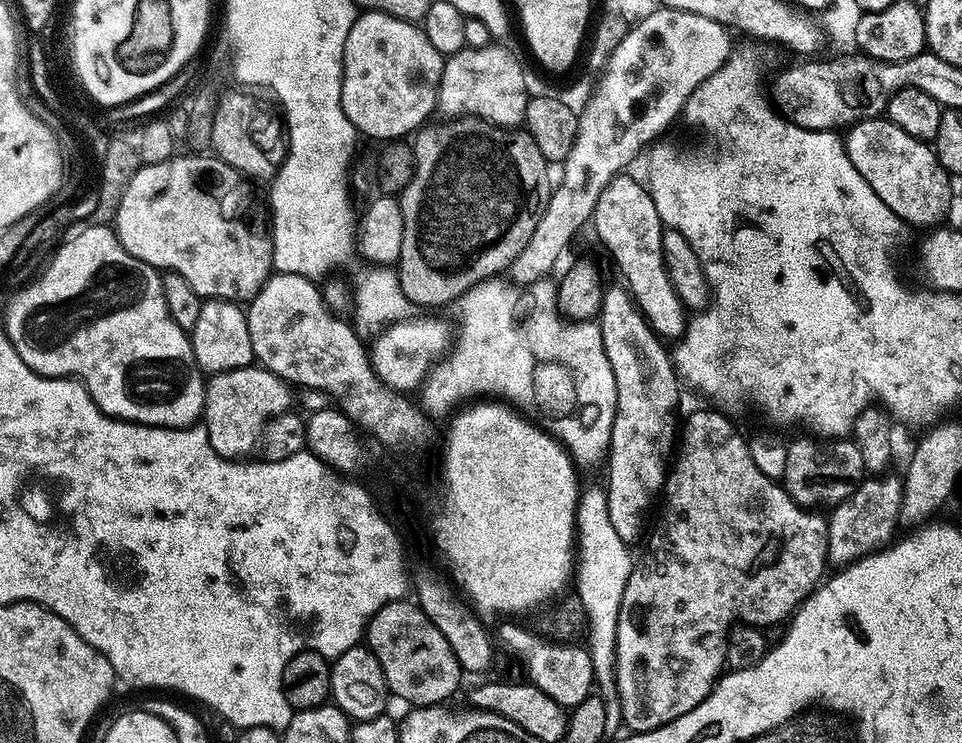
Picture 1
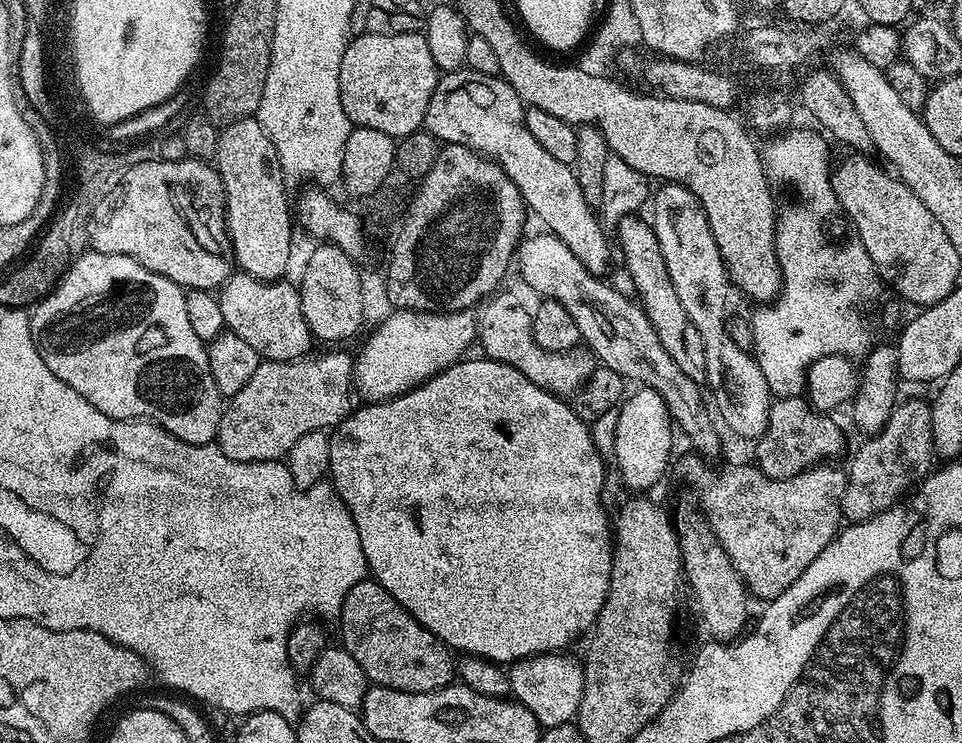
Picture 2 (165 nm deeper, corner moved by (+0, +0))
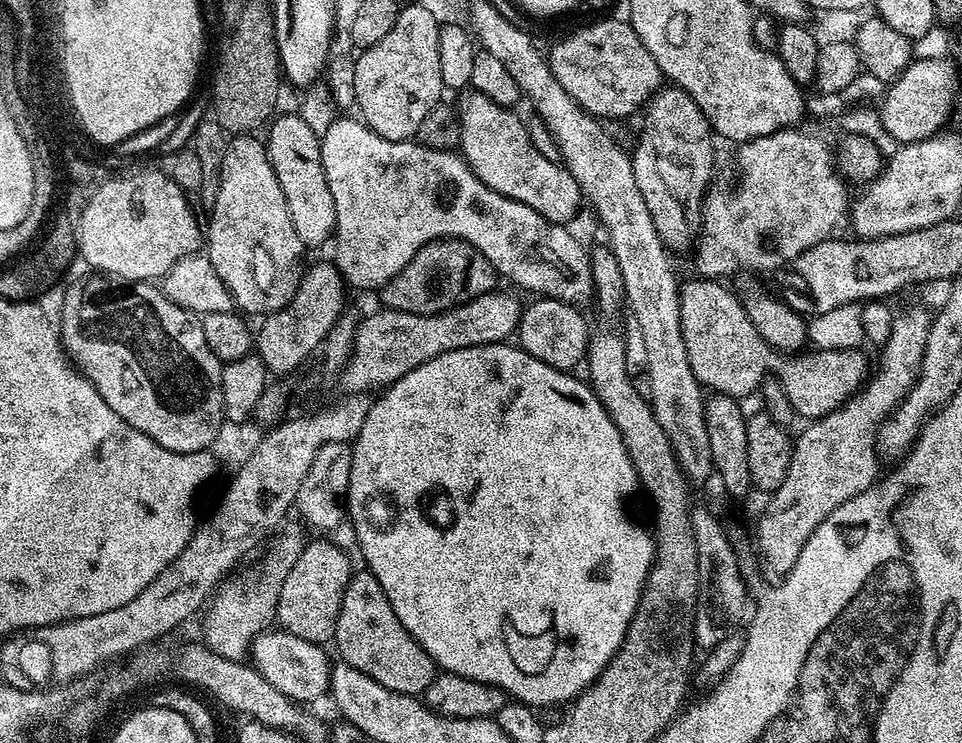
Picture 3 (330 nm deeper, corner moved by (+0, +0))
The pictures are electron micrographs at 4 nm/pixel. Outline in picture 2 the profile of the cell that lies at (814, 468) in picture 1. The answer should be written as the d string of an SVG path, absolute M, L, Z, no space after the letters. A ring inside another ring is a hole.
M803 395L782 396L772 401L768 429L755 441L755 467L775 480L794 478L815 464L835 461L844 452L844 432L827 411L812 407Z

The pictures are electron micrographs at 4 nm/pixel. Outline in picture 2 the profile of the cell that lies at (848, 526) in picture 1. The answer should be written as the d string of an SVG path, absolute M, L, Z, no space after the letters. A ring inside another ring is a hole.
M901 399L884 428L876 435L869 435L864 441L865 444L853 454L852 465L846 468L848 486L842 501L842 516L848 522L869 520L887 508L897 507L909 489L919 485L933 471L931 403L927 399Z

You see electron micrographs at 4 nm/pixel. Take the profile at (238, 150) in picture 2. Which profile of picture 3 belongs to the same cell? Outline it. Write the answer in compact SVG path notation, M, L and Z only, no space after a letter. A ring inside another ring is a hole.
M236 134L226 146L226 158L222 158L218 194L210 206L212 217L206 220L206 255L218 273L218 278L230 290L233 305L241 313L255 318L267 317L271 312L282 312L295 298L300 277L306 269L304 252L306 245L298 238L294 222L290 222L290 210L286 206L286 194L274 174L274 166L268 157L263 139L255 140L252 134Z

